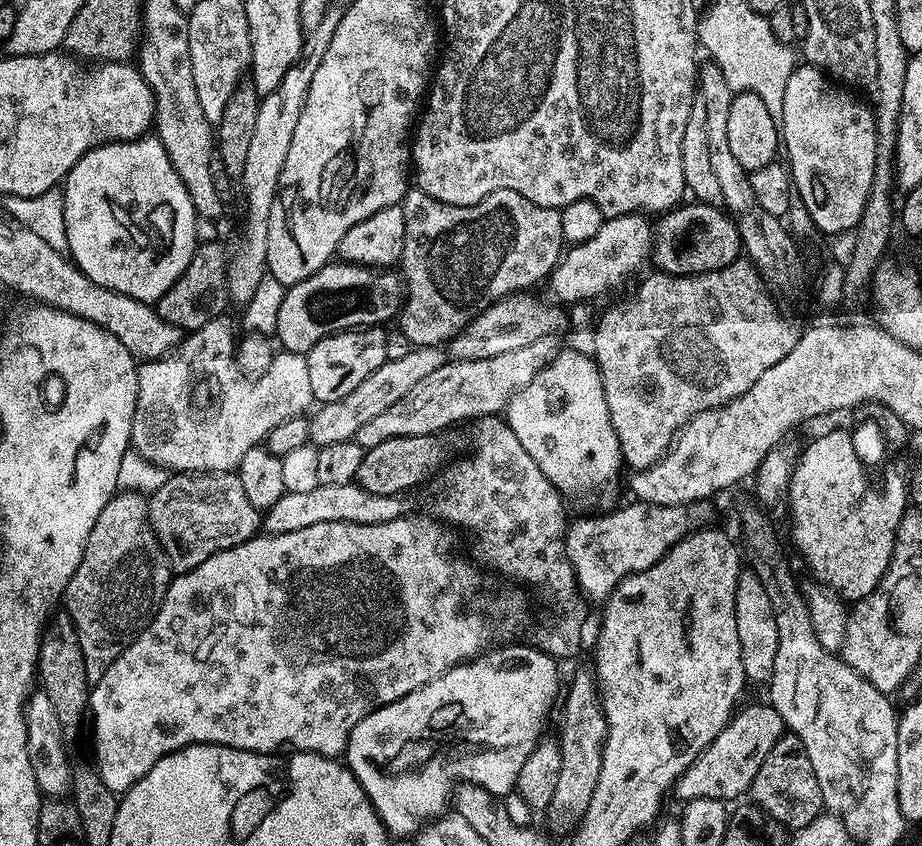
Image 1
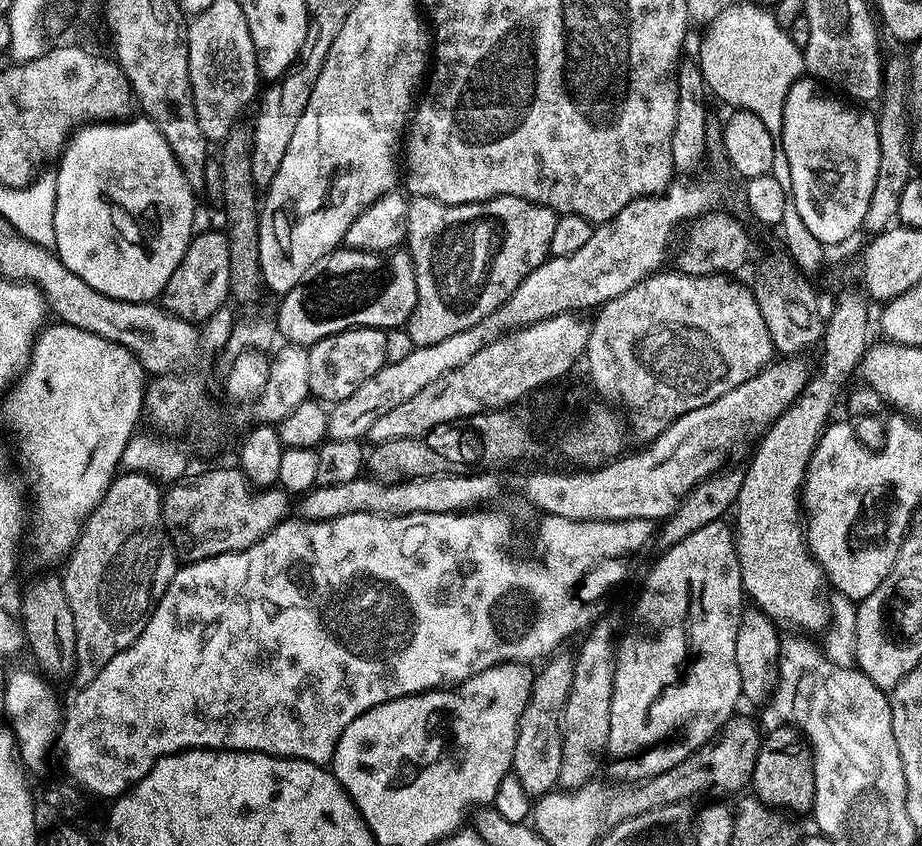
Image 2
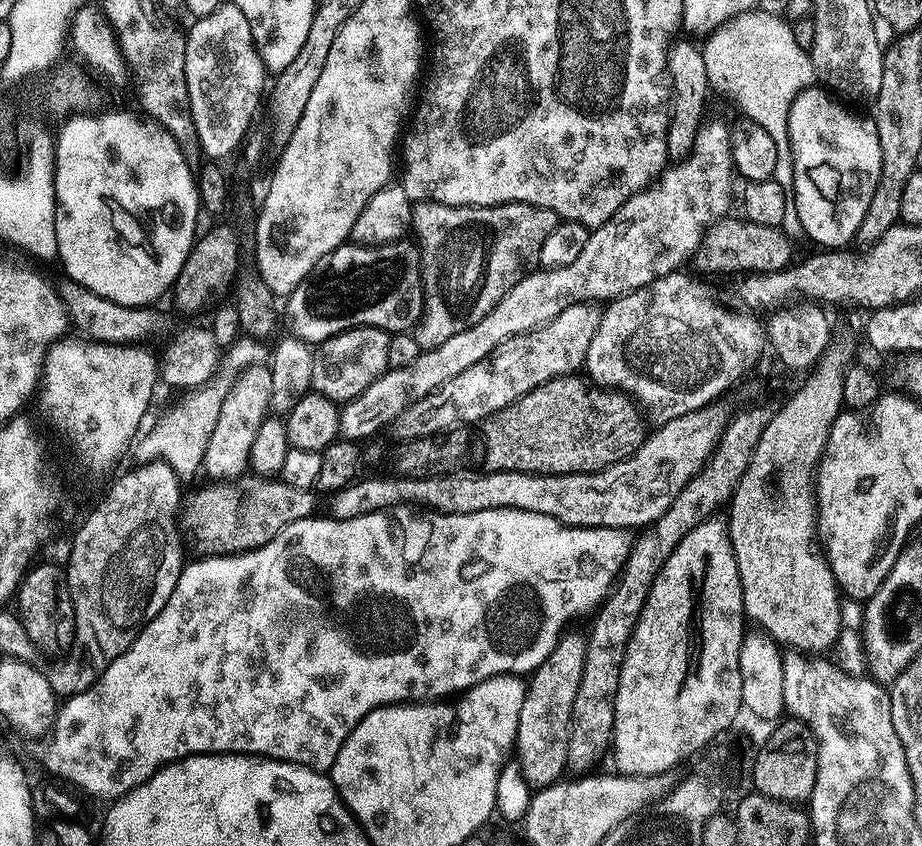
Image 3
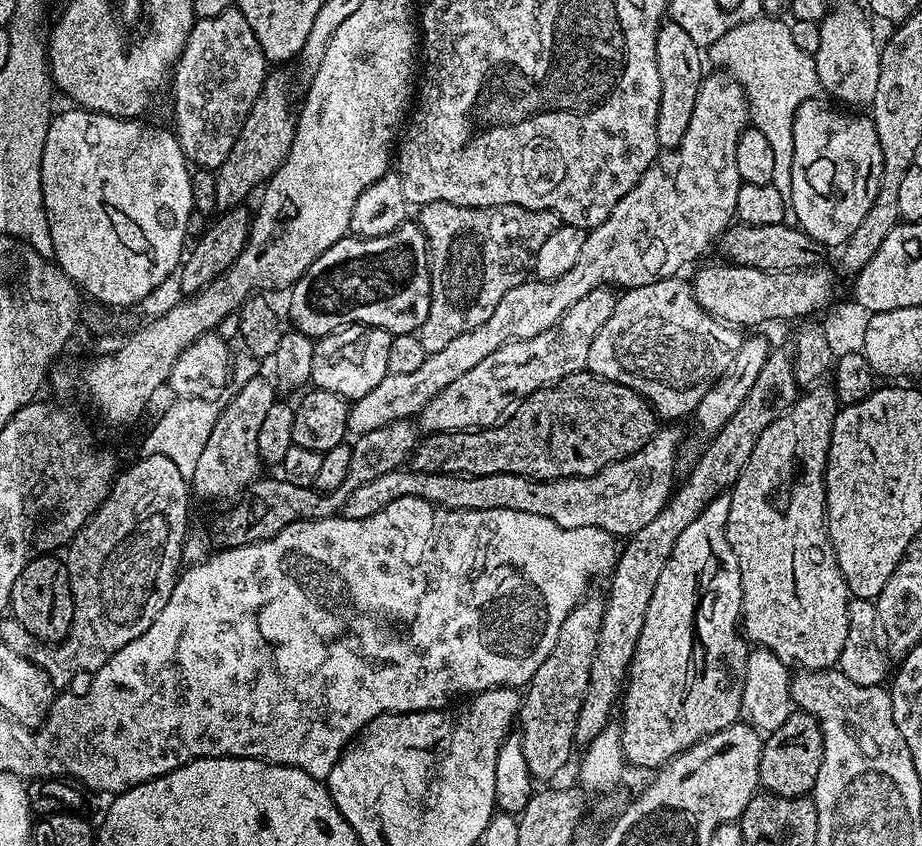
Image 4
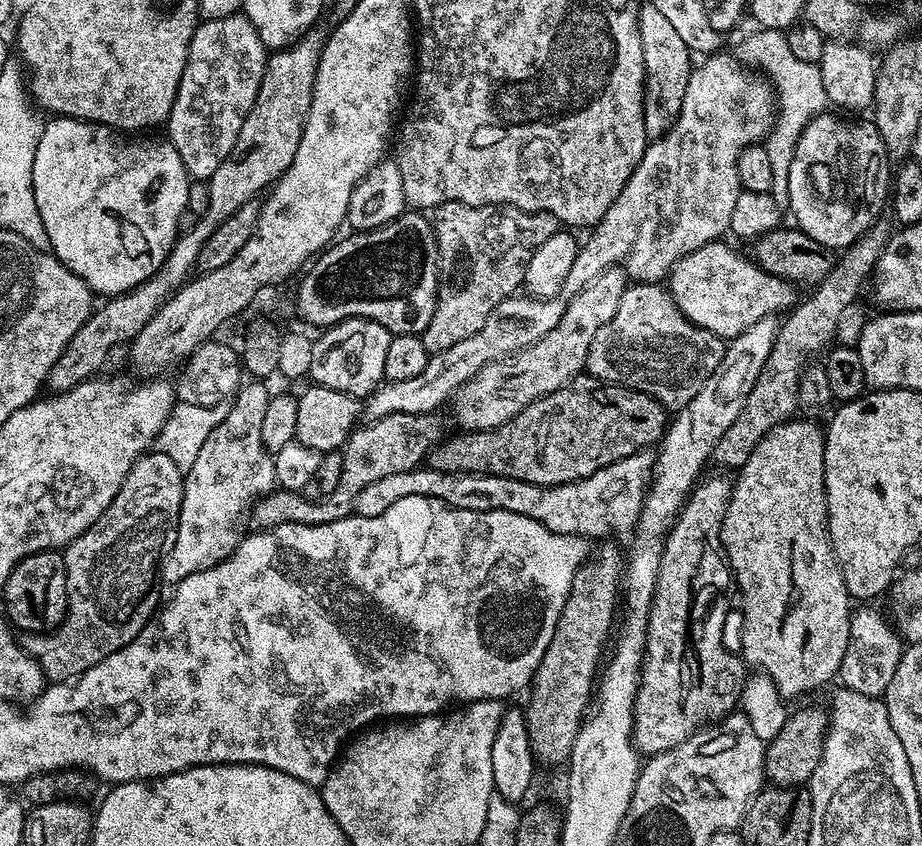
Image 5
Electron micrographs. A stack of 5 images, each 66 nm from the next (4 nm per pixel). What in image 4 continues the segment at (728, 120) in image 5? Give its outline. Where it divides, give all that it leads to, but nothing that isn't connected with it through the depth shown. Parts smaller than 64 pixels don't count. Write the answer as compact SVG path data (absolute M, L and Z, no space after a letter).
M708 74L701 80L683 142L651 164L644 177L614 206L606 222L587 233L578 262L566 274L556 280L529 278L514 286L494 306L494 314L482 326L454 338L442 350L430 352L418 370L382 378L370 394L349 407L349 433L353 437L370 434L370 430L396 420L417 417L430 398L446 390L450 382L462 378L466 370L474 370L482 358L512 340L534 338L534 334L550 330L574 302L586 298L595 288L615 286L627 290L650 286L650 282L670 280L683 273L680 271L684 264L695 265L711 242L713 245L733 223L742 183L736 165L736 147L738 138L750 124L744 93L731 79L720 76Z

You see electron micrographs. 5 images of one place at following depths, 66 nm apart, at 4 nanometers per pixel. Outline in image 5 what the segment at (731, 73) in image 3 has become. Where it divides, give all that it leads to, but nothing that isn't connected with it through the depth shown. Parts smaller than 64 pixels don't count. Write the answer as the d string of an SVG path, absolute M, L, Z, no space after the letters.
M761 27L755 30L740 44L738 59L757 73L763 74L776 90L778 115L776 125L766 141L770 154L770 166L774 169L772 196L778 206L788 208L788 183L790 182L790 162L794 162L794 150L798 146L800 135L814 117L821 115L829 107L826 86L822 84L819 64L802 62L790 50L790 42L783 31Z

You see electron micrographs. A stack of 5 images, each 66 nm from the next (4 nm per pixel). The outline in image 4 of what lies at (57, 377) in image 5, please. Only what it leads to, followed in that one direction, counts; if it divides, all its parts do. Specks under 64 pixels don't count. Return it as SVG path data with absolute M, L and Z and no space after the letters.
M272 70L264 77L264 85L254 102L254 106L244 119L236 141L232 144L228 157L221 162L215 173L217 182L217 209L227 210L245 203L244 199L252 191L267 184L268 179L282 166L290 154L294 142L296 120L284 105L284 95L288 92L288 76L284 70Z

